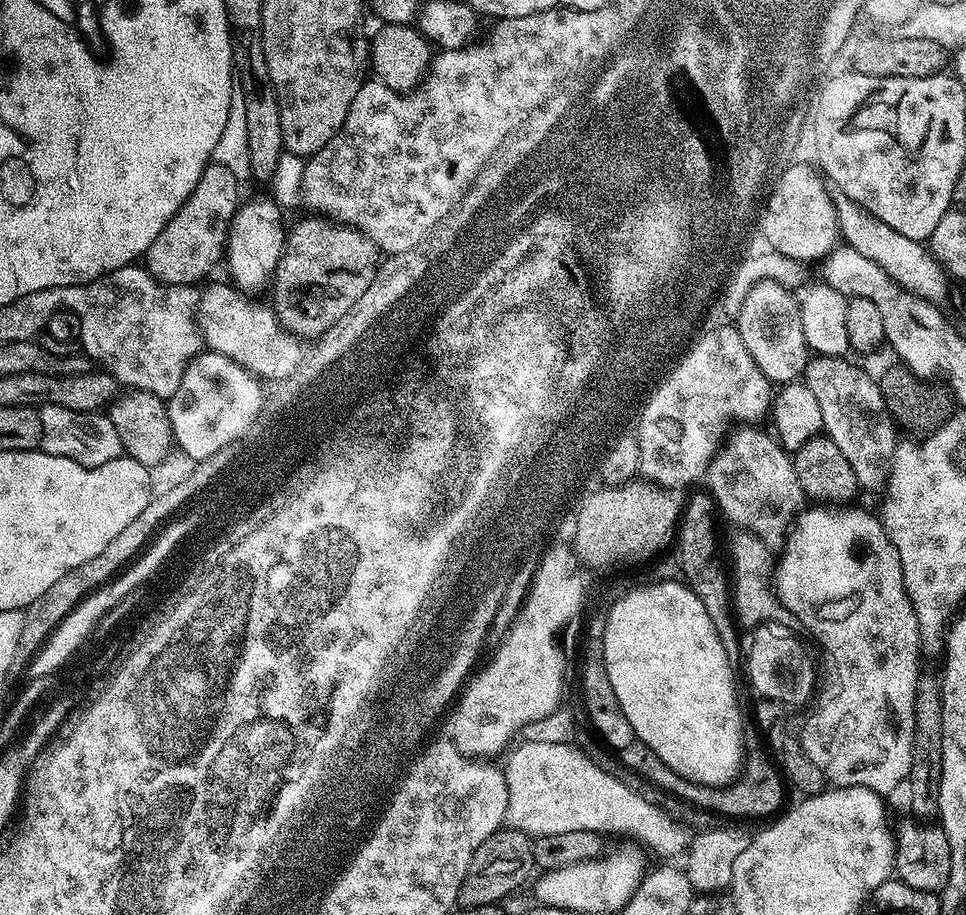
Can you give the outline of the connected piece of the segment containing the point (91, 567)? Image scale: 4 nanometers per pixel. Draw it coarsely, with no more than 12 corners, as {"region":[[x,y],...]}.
{"region":[[208,480],[157,491],[102,554],[62,574],[23,609],[17,657],[42,648],[85,596],[144,551],[176,504]]}

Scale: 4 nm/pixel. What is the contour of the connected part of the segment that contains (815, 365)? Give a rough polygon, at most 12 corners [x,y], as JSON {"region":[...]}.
{"region":[[815,357],[823,431],[859,489],[887,485],[900,438],[879,383]]}

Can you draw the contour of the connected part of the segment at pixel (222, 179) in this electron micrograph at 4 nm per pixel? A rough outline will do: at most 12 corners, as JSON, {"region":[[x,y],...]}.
{"region":[[210,162],[144,255],[168,285],[223,259],[240,181]]}

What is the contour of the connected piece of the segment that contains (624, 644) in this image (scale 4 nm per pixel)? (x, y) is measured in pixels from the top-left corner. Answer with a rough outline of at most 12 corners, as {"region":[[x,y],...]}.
{"region":[[687,584],[633,587],[605,674],[670,770],[744,763],[737,677]]}

